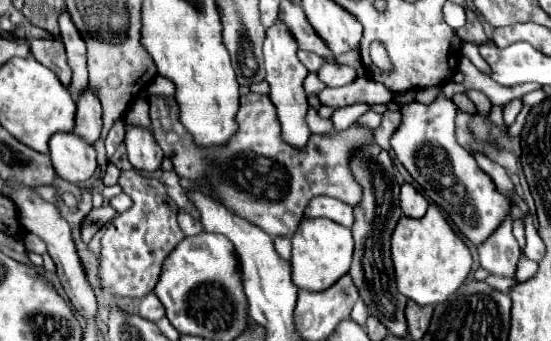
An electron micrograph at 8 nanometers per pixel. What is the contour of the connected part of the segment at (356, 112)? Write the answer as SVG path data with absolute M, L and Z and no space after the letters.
M353 104L353 106L345 106L345 108L339 108L333 112L331 120L333 120L333 126L335 130L343 130L343 128L349 128L359 116L363 116L367 110L371 110L371 106L367 104Z

